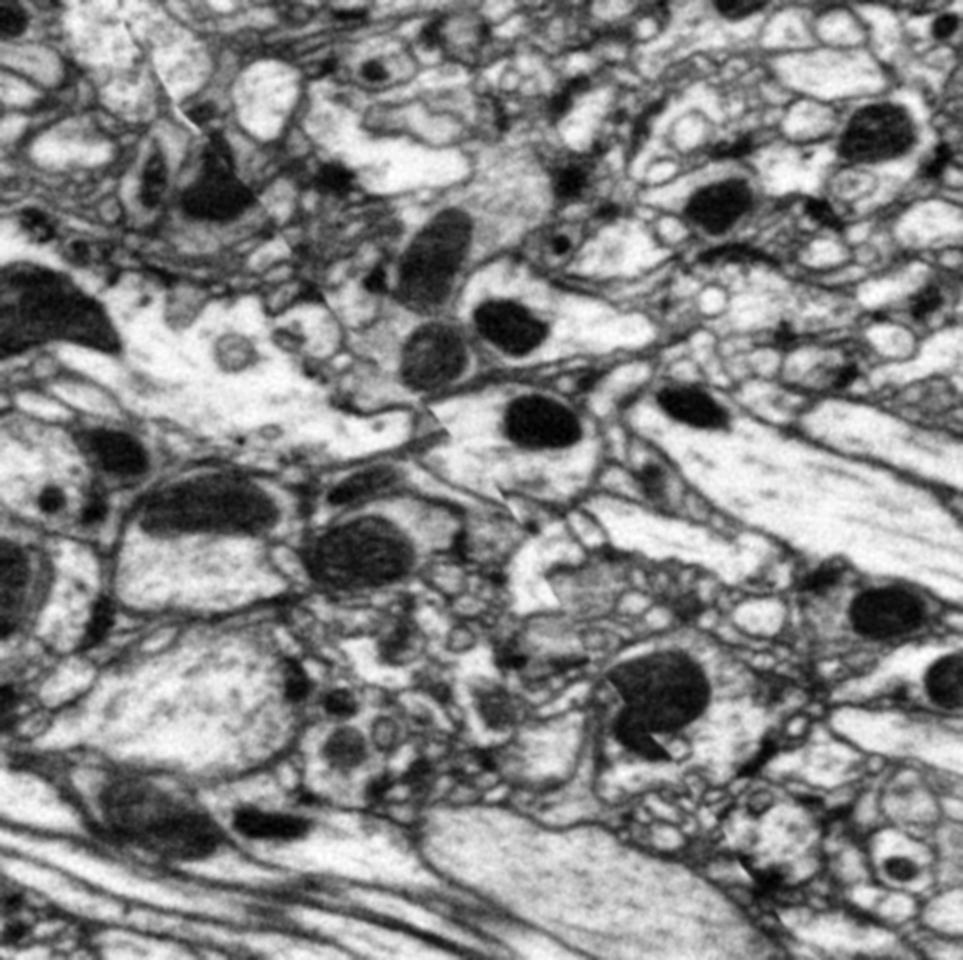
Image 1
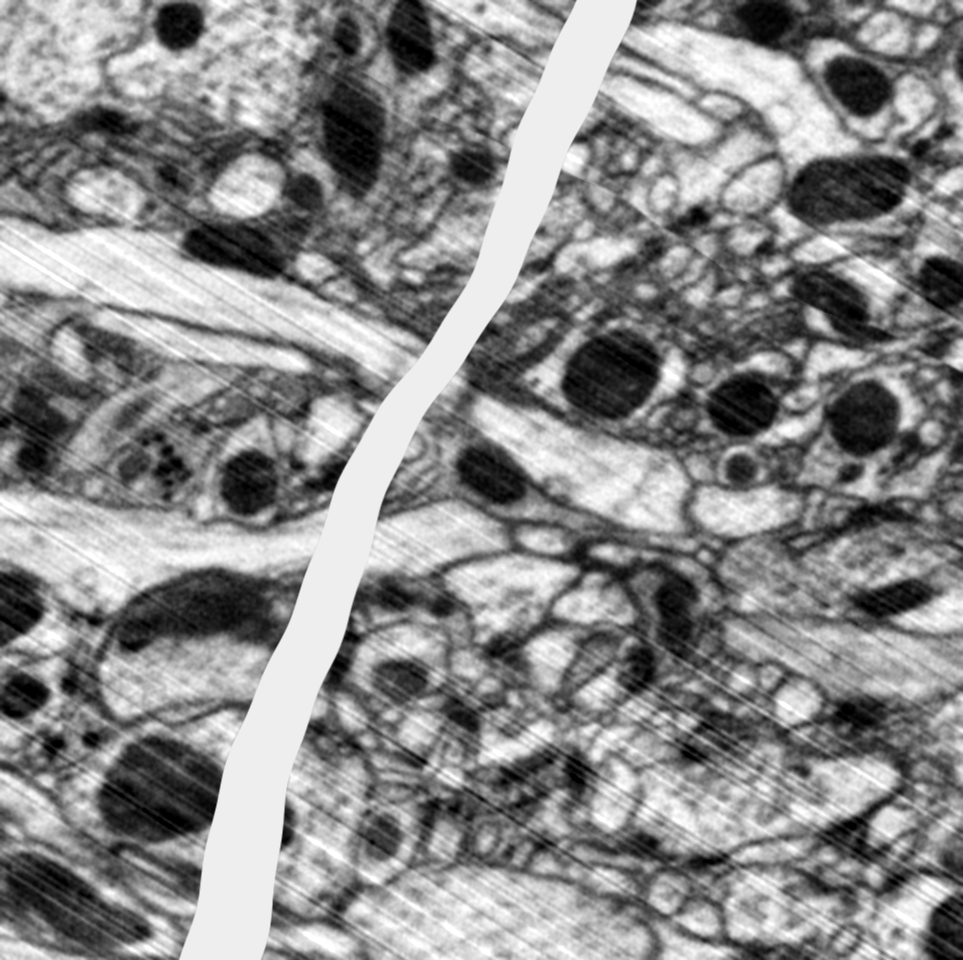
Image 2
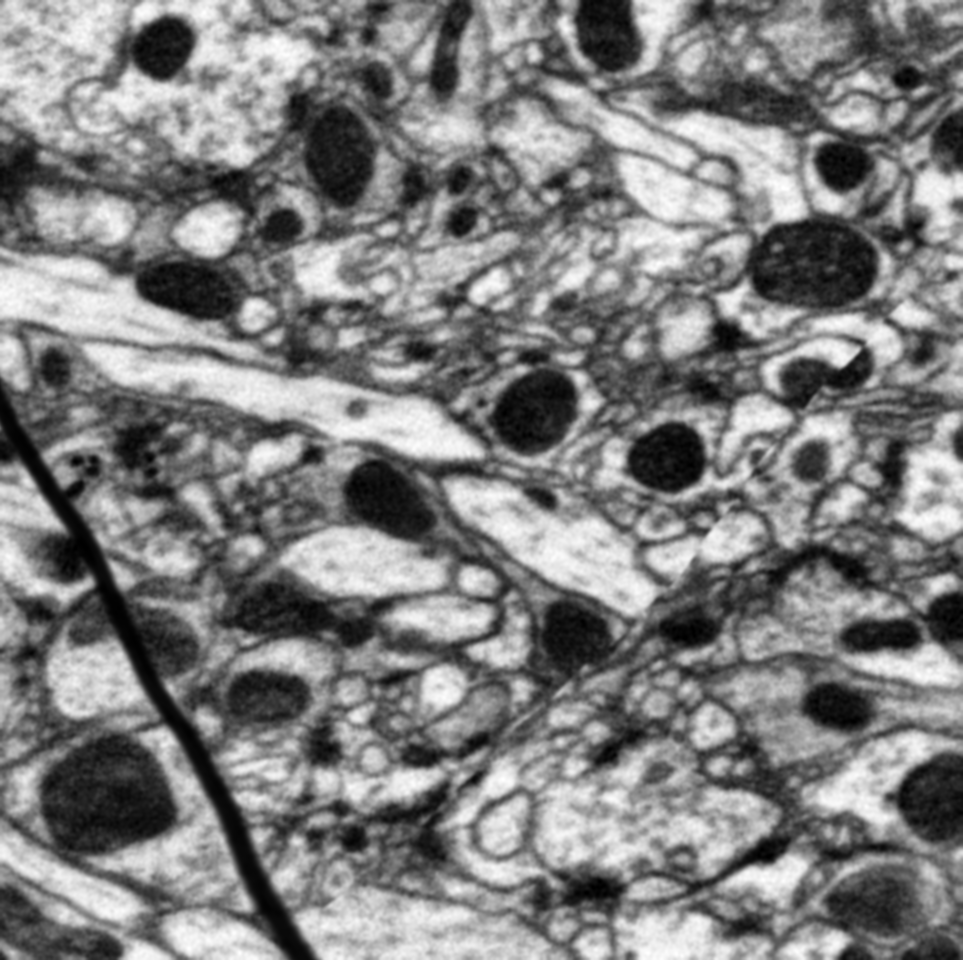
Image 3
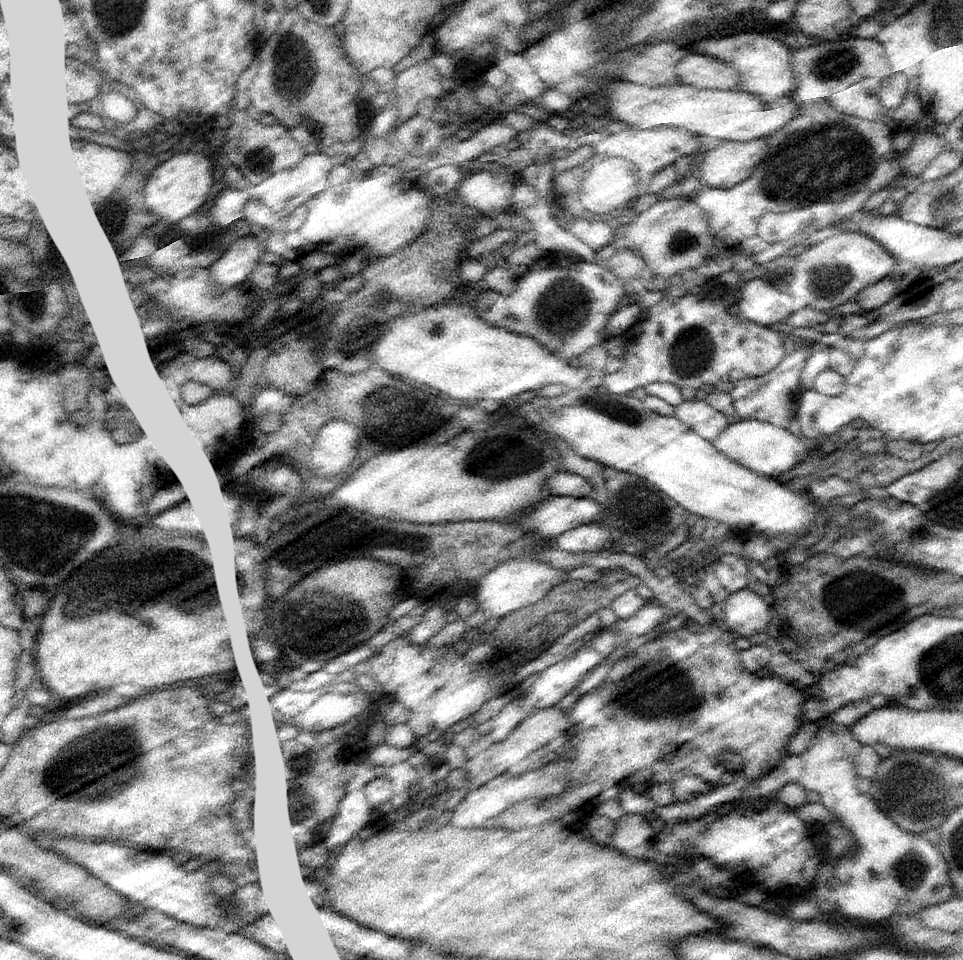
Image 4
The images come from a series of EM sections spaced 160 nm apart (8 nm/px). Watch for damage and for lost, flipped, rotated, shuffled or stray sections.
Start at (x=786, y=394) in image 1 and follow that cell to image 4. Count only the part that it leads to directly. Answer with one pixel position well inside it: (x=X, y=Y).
(x=700, y=417)

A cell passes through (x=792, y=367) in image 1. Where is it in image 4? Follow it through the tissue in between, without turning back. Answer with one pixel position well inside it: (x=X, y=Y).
(x=775, y=400)

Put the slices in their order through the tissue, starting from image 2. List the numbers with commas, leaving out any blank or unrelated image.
2, 3, 4, 1

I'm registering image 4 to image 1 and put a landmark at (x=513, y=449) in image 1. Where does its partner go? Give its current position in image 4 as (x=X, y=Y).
(x=494, y=485)

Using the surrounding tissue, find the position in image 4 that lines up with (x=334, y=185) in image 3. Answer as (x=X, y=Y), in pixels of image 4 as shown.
(x=295, y=117)

